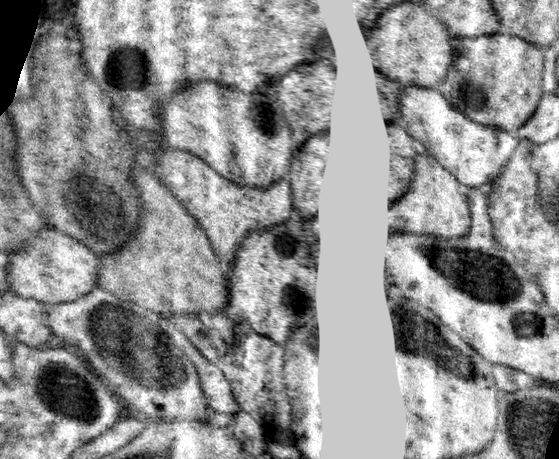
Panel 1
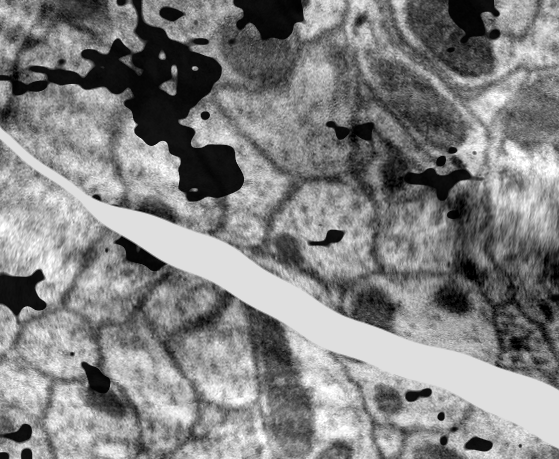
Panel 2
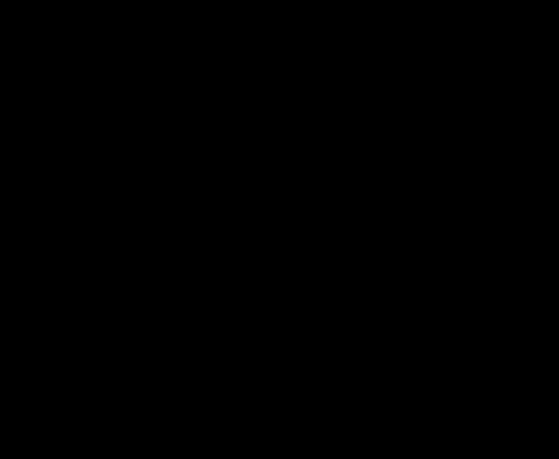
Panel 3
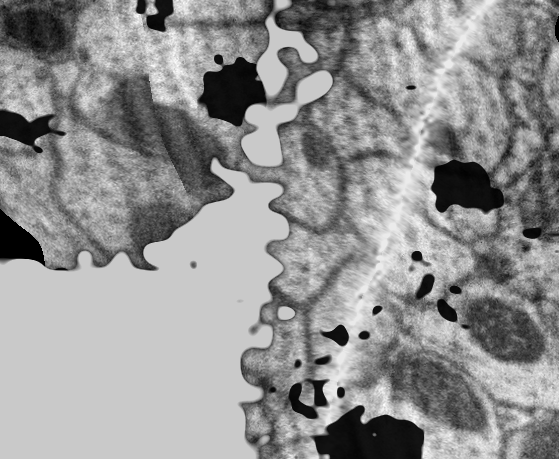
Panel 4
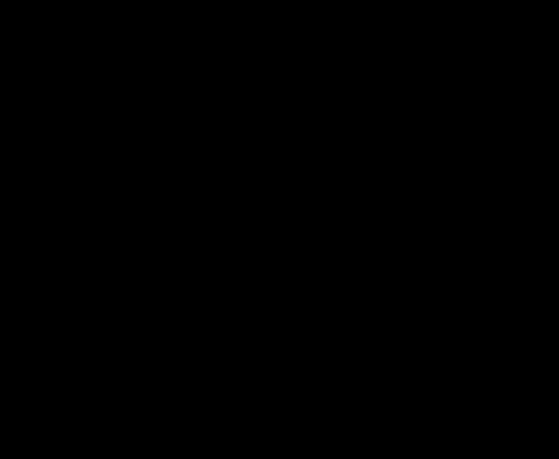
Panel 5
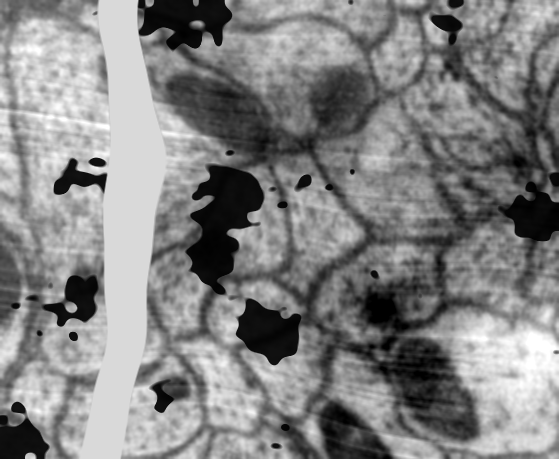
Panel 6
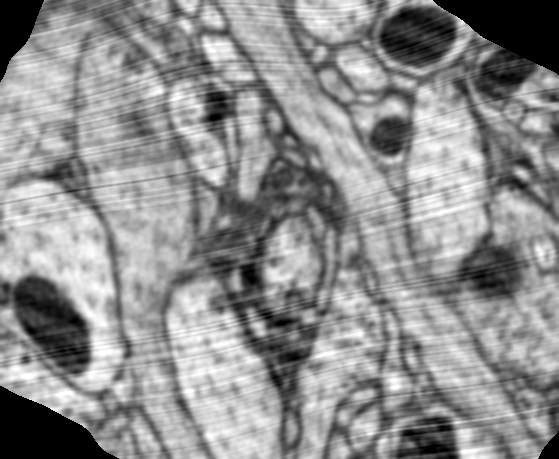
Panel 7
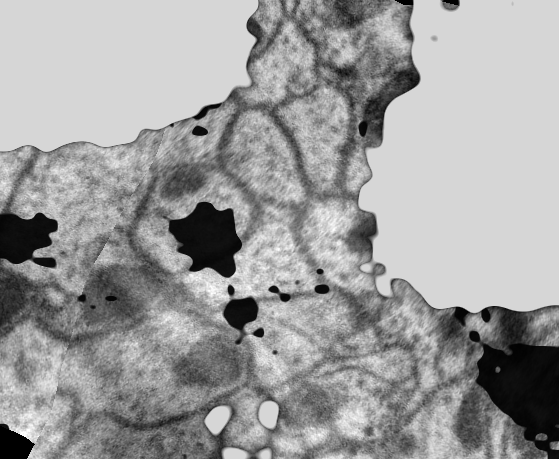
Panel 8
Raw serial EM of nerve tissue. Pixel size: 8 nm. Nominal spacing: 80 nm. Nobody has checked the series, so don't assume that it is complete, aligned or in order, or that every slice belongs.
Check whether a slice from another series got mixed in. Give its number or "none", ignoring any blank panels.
7

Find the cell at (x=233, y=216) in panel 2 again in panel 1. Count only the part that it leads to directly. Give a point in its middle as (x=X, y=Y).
(x=228, y=212)

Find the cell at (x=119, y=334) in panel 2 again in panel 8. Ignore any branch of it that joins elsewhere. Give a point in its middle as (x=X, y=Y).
(x=290, y=62)

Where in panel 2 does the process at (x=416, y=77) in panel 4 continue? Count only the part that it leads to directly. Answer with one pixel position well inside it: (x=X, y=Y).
(x=57, y=345)

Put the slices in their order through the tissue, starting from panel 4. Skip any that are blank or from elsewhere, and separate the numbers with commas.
4, 6, 8, 1, 2

